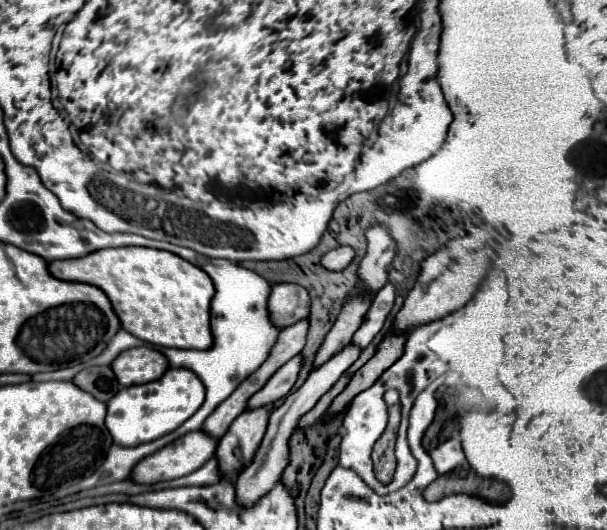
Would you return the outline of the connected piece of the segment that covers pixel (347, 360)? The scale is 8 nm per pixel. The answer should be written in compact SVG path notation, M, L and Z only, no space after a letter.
M353 345L345 347L329 363L325 363L319 369L311 371L311 375L307 377L307 381L295 393L287 395L285 401L283 401L283 405L279 405L277 409L271 411L269 425L267 425L265 437L263 437L263 441L261 441L261 445L257 449L255 459L251 461L249 467L243 469L243 475L239 475L239 479L235 481L235 491L237 491L237 497L235 499L239 499L239 503L243 503L243 507L253 507L261 497L265 497L275 487L275 483L281 479L281 475L283 475L283 471L285 471L285 467L289 463L289 439L291 439L291 435L293 435L299 419L317 403L317 399L323 393L327 393L333 387L333 383L347 371L347 367L351 367L355 363L355 359L359 357L359 353L361 353L359 347L353 347Z

